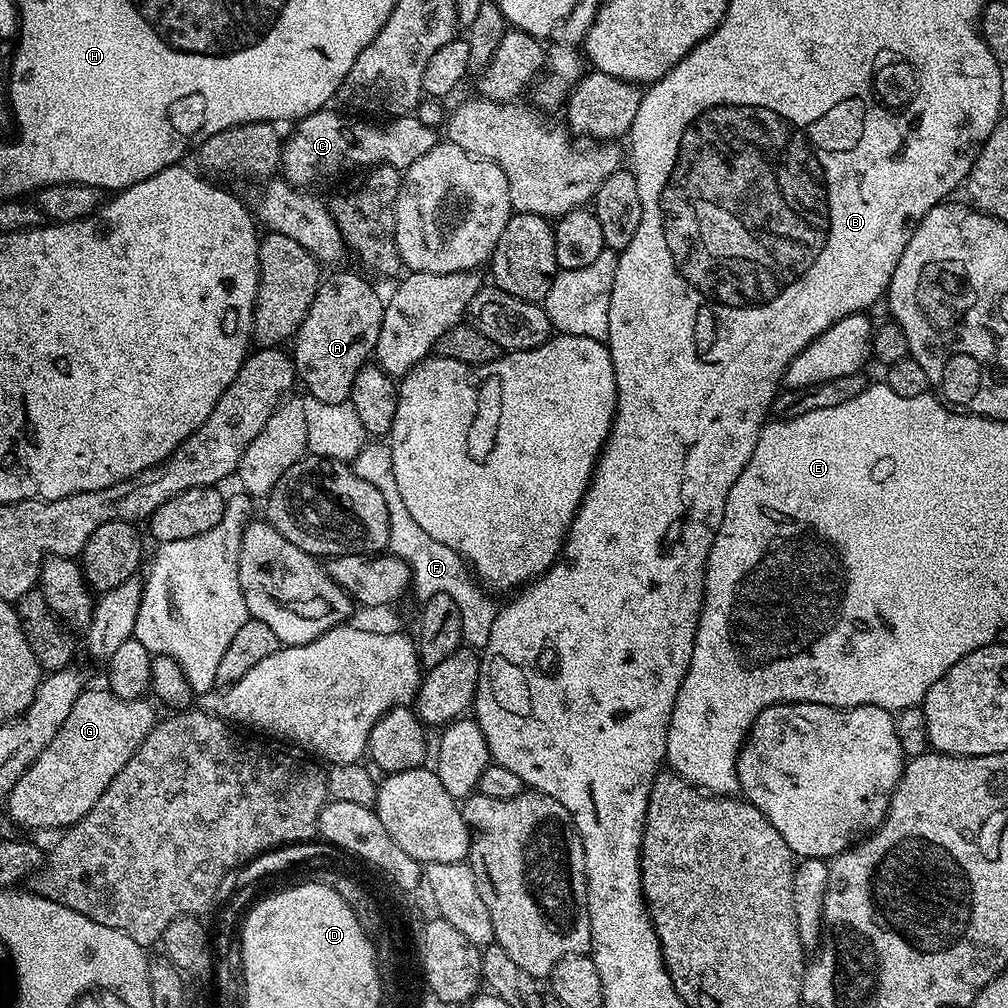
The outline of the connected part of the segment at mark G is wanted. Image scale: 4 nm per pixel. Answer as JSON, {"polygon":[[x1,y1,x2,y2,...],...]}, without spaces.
{"polygon":[[85,687,83,692,78,694,78,702,70,706,70,715,66,722,54,734,50,746,42,750,39,758,28,767,18,778,11,792,6,797,6,813,12,820,13,825,24,828,60,828,67,830,83,818,102,798,106,786,114,782,118,770,130,762,134,750,150,734,150,730,157,724,158,715,152,704,147,704,147,699,123,700,115,696,107,687,92,688]]}

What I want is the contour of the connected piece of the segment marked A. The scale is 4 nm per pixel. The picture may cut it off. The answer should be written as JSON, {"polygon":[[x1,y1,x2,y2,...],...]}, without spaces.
{"polygon":[[336,272,320,281,318,294,290,348,304,392,321,402,342,403,352,394,354,378,376,351,385,301,356,272]]}

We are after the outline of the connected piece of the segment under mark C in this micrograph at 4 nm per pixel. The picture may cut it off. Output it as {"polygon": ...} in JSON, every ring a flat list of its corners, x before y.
{"polygon":[[321,110,304,117,303,120,295,121,292,137,283,141,283,159,282,176,289,184,303,188,311,189,311,184,320,184,323,180,328,180,331,176,336,176,340,168,349,164,352,168,361,168,367,170,378,164,389,164,401,170,408,168,422,154,430,154,430,150,438,143,436,132,424,120,419,120,419,115,409,114,406,116,395,117,385,128,379,128,376,124,367,124,367,119,356,118,360,120,351,120,348,116,343,116,340,112,328,112,332,110]]}

